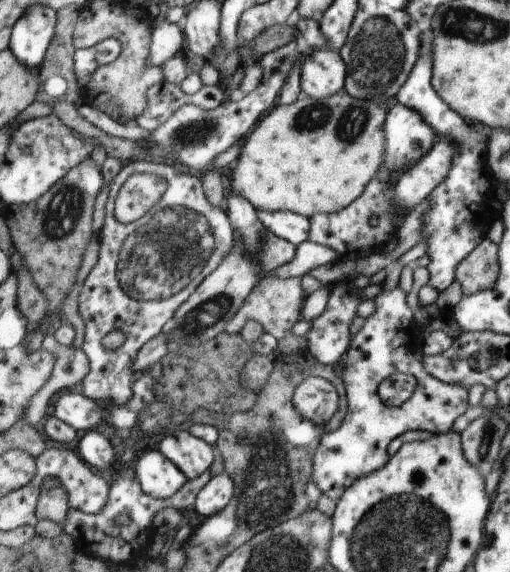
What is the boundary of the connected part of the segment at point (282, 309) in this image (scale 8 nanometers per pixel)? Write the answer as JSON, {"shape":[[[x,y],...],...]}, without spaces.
{"shape":[[[263,278],[259,284],[253,290],[251,294],[245,298],[241,310],[235,314],[233,320],[225,326],[225,332],[231,334],[239,334],[245,324],[249,320],[255,320],[262,325],[263,332],[273,334],[277,340],[283,340],[285,336],[289,335],[291,326],[301,319],[299,314],[301,310],[301,304],[306,294],[301,288],[300,278]]]}

